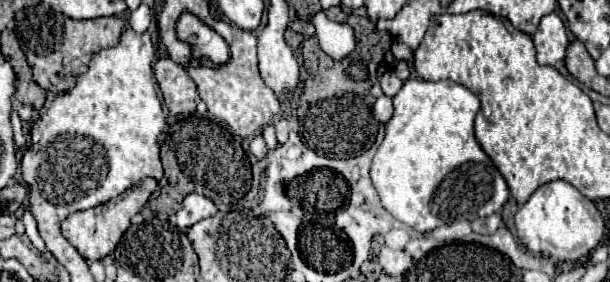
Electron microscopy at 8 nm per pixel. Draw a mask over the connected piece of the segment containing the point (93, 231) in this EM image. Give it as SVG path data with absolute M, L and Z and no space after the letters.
M152 177L142 179L138 185L134 185L132 189L128 189L126 193L122 193L120 197L108 201L102 207L94 207L94 209L86 209L86 211L78 211L72 213L64 223L62 223L62 235L80 251L80 255L86 261L96 261L96 259L104 259L108 253L112 253L120 241L120 237L124 235L124 231L130 225L130 219L140 213L140 209L144 207L144 203L148 201L148 197L154 193L154 189L158 187L158 183Z

